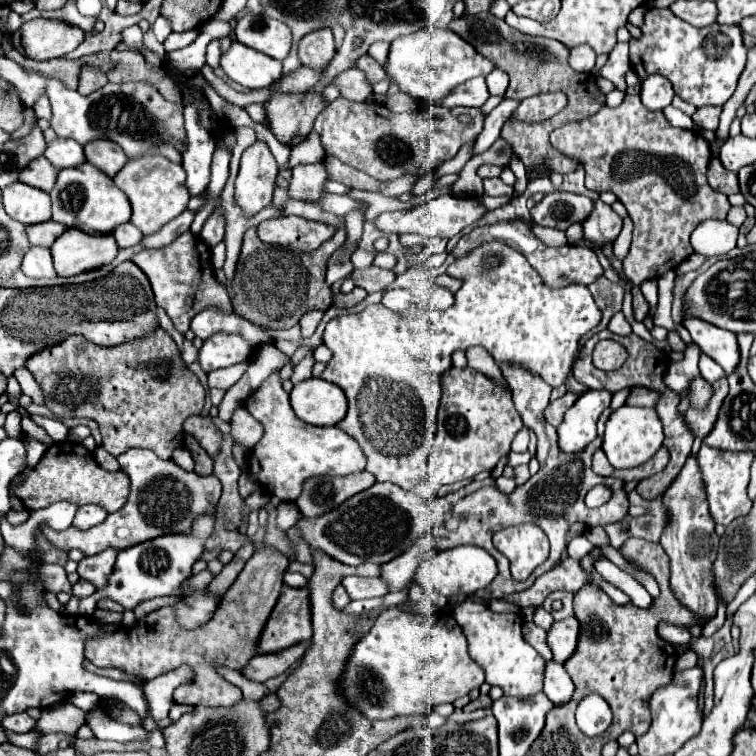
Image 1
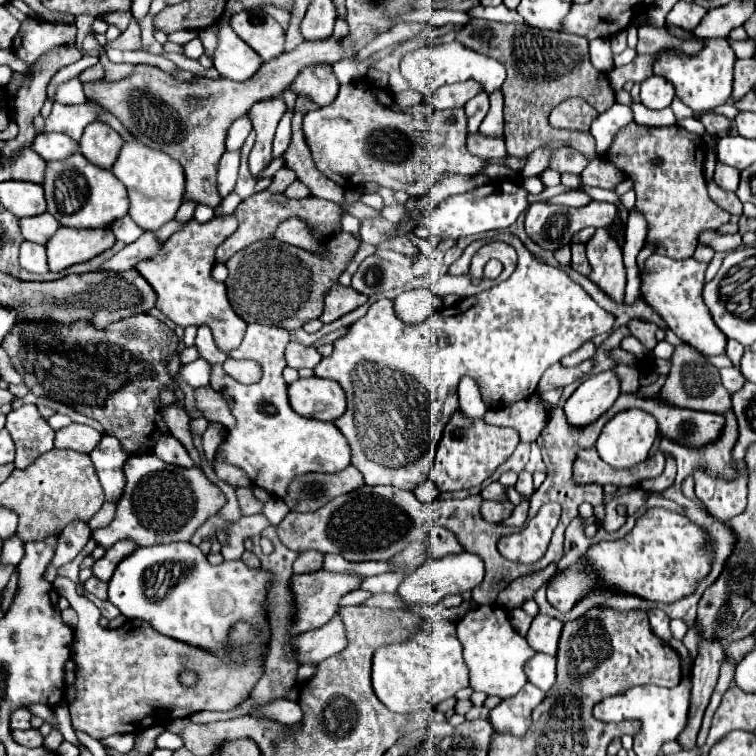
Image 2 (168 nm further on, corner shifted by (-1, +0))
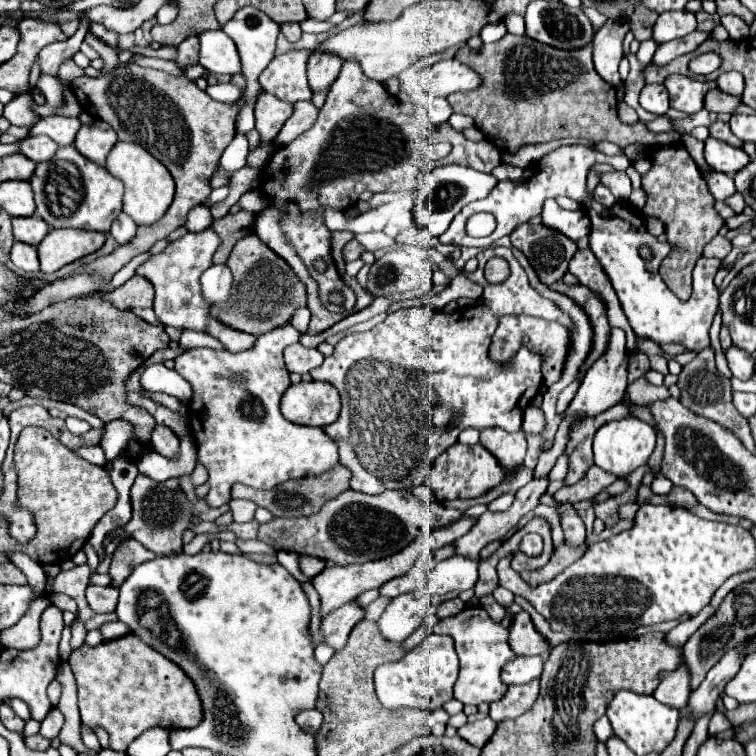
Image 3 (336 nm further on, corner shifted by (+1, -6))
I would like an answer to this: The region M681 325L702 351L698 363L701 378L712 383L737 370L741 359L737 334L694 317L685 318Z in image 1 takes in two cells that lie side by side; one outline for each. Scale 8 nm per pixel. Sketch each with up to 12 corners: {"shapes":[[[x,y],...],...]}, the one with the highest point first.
{"shapes":[[[694,317],[681,325],[725,374],[741,359],[737,334]],[[700,353],[701,378],[712,383],[727,377],[722,367],[707,354]]]}

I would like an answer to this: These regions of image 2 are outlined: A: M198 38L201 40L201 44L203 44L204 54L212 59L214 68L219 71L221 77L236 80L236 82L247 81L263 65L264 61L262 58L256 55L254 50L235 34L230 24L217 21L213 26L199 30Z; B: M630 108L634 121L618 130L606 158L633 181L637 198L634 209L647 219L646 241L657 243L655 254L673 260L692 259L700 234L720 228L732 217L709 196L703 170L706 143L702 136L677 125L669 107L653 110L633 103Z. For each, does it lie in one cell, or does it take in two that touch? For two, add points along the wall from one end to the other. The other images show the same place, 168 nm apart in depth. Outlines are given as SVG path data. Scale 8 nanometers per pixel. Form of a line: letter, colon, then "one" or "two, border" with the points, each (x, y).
A: two, border (216, 24), (216, 46), (212, 58)
B: two, border (633, 121), (647, 126), (675, 124)

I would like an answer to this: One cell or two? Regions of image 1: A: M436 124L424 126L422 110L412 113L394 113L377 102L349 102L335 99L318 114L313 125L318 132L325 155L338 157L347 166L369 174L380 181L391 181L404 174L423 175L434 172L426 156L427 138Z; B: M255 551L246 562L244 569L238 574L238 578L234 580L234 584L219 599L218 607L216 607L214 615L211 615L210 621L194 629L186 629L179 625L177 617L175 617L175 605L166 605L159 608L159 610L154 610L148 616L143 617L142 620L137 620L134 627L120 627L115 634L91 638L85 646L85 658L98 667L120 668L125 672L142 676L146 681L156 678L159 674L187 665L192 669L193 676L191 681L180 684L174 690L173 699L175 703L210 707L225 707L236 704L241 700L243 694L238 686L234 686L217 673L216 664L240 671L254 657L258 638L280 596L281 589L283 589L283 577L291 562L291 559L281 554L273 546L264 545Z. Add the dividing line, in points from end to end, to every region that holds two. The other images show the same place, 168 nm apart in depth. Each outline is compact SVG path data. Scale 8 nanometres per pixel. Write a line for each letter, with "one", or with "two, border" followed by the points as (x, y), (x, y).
A: one
B: one

